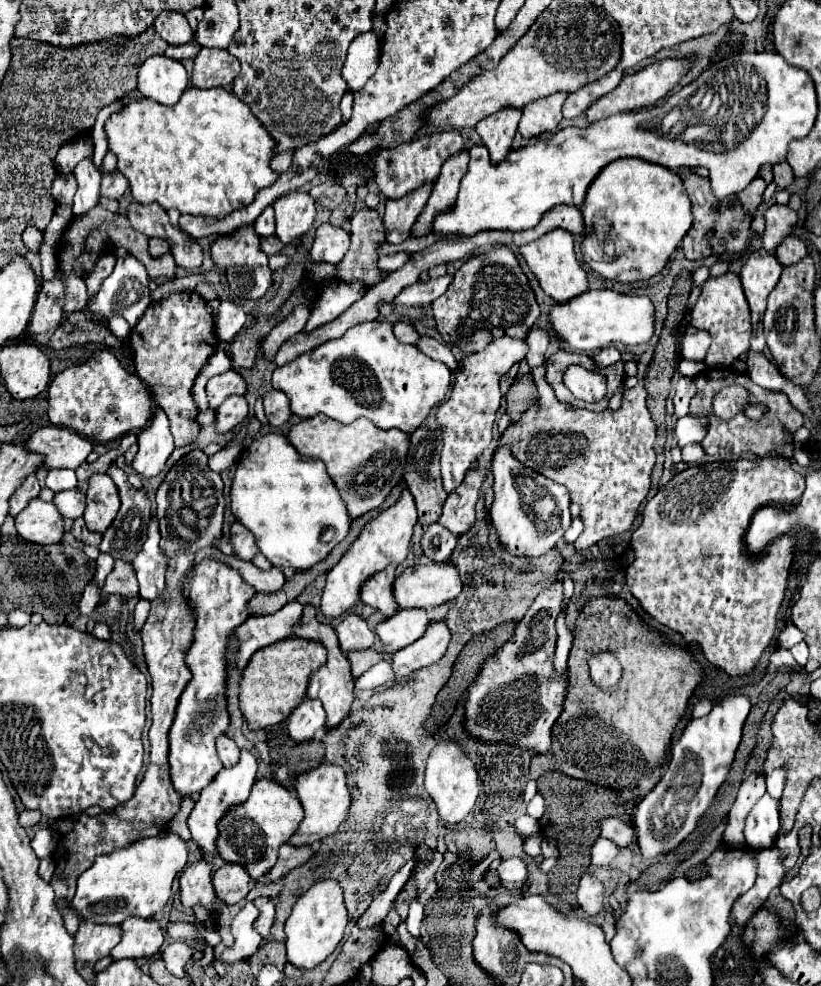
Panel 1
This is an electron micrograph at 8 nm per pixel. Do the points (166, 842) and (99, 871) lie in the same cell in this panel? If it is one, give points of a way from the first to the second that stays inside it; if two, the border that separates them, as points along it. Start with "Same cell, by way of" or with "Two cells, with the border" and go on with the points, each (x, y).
Same cell, by way of (121, 876)

